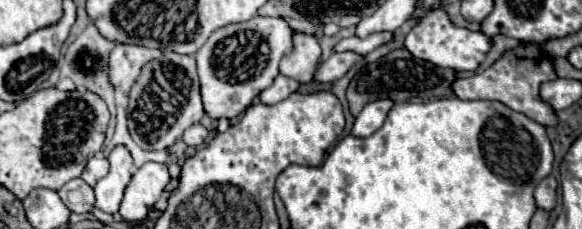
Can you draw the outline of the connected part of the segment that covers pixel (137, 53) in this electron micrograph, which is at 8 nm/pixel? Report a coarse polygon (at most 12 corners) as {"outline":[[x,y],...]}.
{"outline":[[116,43],[110,81],[128,91],[158,49]]}

